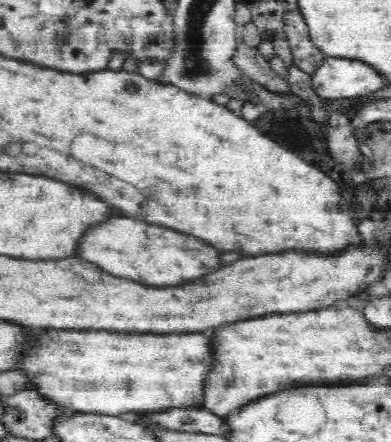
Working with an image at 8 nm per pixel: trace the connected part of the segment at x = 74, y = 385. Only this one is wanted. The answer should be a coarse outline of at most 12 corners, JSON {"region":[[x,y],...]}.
{"region":[[37,331],[21,371],[73,412],[203,408],[210,335]]}

